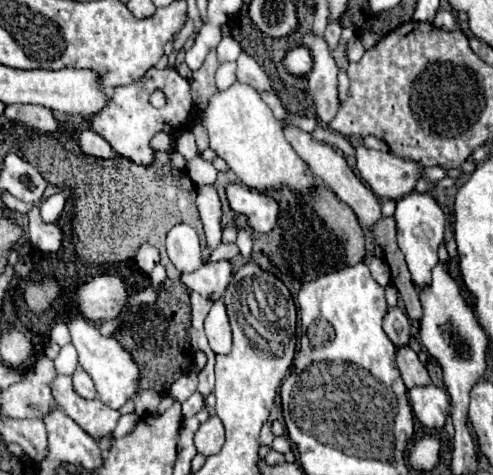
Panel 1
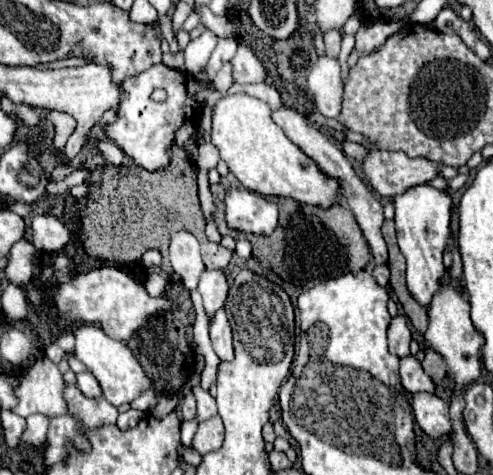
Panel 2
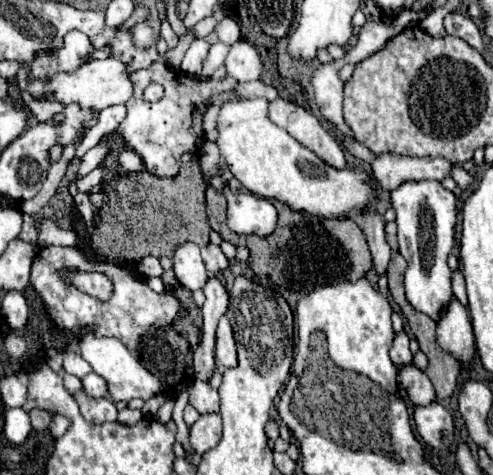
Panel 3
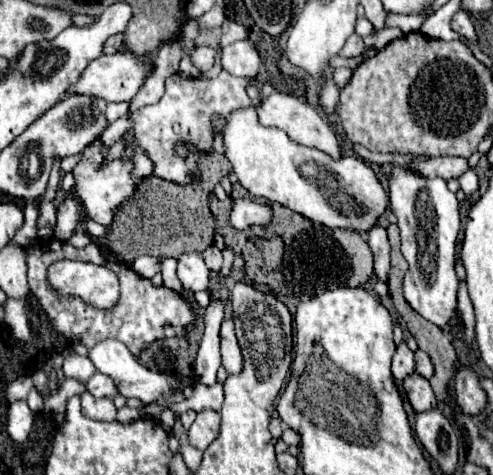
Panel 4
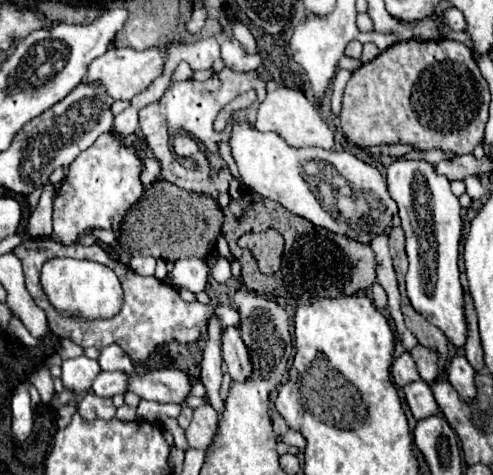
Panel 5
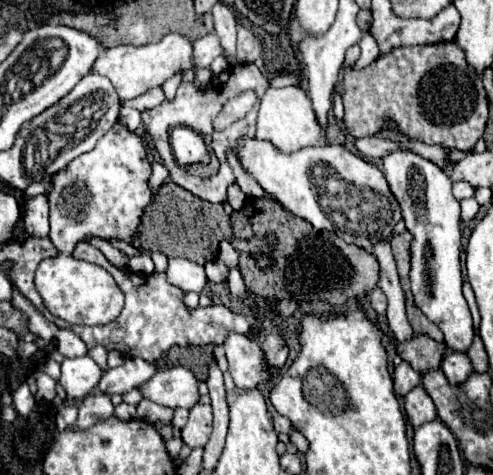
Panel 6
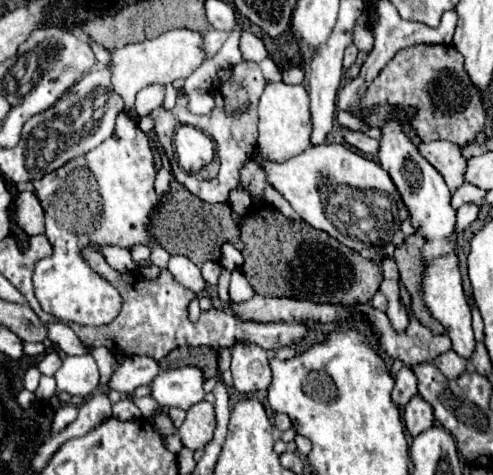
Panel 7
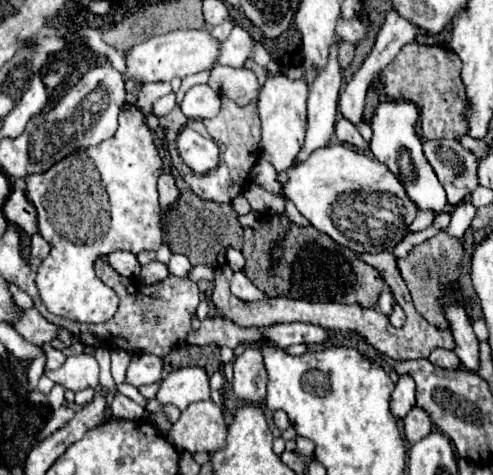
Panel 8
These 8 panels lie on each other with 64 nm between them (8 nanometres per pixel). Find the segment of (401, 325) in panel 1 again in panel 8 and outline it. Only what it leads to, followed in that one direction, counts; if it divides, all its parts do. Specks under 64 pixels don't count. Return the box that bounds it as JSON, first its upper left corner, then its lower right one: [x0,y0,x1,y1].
[390,374,416,420]

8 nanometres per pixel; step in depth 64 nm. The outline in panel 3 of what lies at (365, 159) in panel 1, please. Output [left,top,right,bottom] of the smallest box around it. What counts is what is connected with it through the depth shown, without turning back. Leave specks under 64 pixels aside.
[370,152,452,192]

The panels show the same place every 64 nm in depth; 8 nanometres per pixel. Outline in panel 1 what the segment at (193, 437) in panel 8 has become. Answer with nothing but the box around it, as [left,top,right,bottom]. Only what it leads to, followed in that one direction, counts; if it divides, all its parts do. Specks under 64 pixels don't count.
[194,416,224,456]

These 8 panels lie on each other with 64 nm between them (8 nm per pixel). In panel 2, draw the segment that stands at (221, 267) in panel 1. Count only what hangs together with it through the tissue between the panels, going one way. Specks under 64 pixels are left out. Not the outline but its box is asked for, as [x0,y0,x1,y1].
[198,268,228,318]

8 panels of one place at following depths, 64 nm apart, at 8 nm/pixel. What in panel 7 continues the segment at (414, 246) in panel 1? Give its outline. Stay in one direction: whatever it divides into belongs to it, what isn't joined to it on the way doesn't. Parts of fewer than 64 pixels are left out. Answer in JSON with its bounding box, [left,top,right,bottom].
[378,120,476,358]

